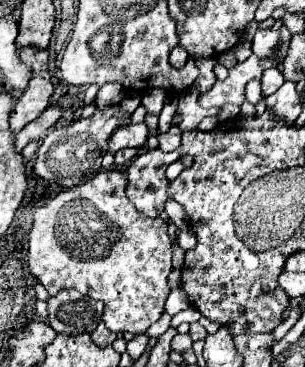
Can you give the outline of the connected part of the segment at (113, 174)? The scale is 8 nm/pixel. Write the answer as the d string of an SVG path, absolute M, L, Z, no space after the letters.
M106 169L106 171L100 171L96 177L92 177L90 181L86 181L84 185L74 187L74 189L66 189L66 191L54 195L54 197L48 197L44 203L36 205L34 207L34 223L32 223L30 239L28 239L28 267L30 267L32 275L46 287L46 291L50 295L56 295L60 289L76 289L82 295L88 295L92 299L100 299L106 305L102 319L108 325L108 329L114 331L114 333L128 331L128 333L136 335L136 333L144 333L154 321L158 321L158 317L164 311L164 301L166 301L166 297L170 293L166 279L168 279L168 273L172 271L172 259L170 259L172 257L172 245L170 245L166 221L160 219L160 217L152 219L152 217L144 217L142 213L138 213L136 207L126 197L126 185L128 185L128 179L126 179L126 175L122 171L118 171L118 169Z

